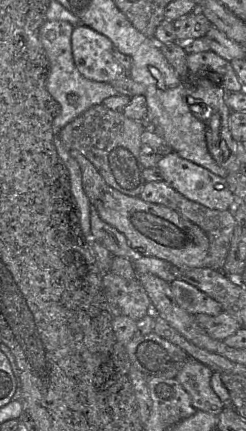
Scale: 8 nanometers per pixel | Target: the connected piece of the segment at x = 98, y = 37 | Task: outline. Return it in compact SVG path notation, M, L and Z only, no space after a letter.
M83 24L74 27L71 36L76 68L87 79L111 83L127 71L114 59L115 47L105 35Z

